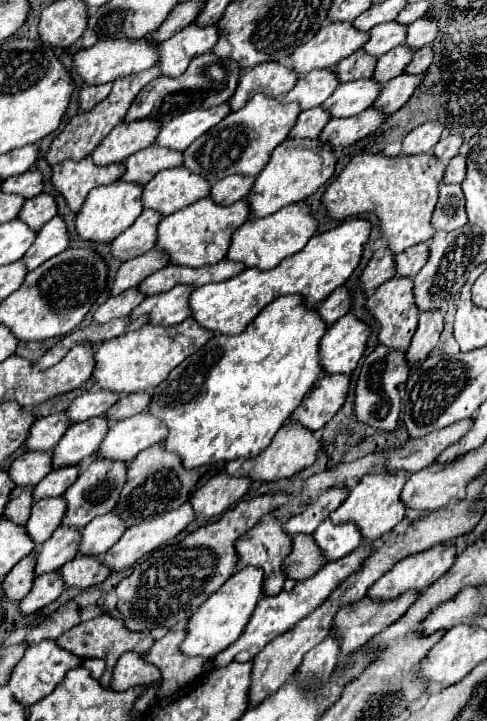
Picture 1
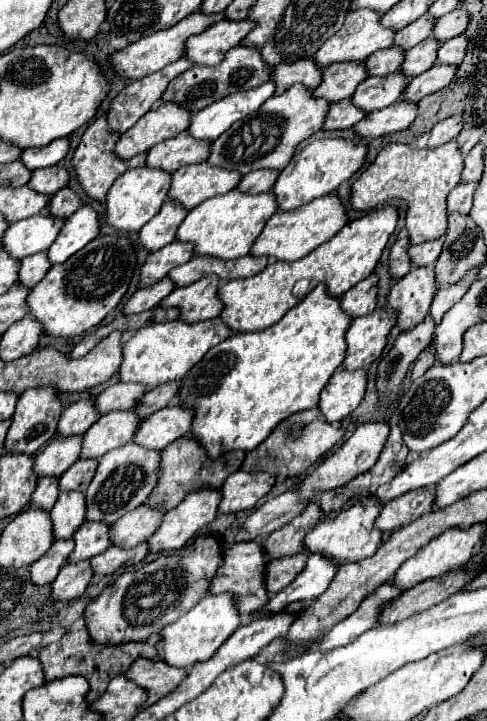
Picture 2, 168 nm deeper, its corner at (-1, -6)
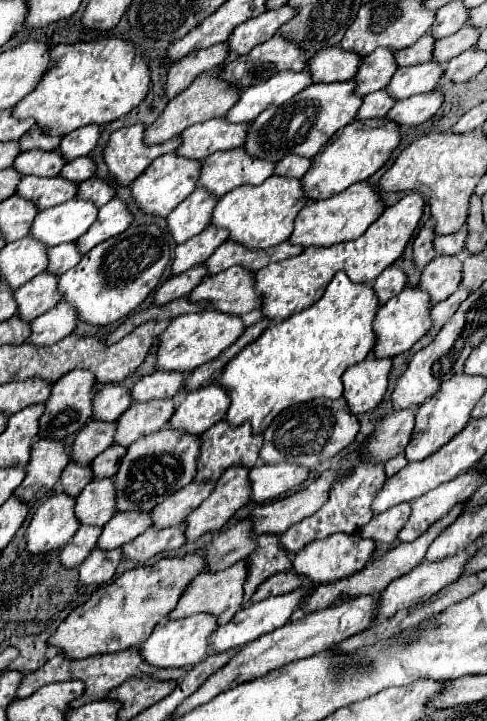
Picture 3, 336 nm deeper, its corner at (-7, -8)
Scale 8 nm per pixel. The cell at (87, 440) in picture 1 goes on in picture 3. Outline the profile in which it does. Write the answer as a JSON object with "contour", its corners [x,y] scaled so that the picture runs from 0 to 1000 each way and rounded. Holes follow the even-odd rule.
{"contour":[[[310,555],[298,560],[269,560],[236,585],[240,596],[232,605],[232,616],[265,619],[294,605],[331,596],[355,569],[355,555]]]}

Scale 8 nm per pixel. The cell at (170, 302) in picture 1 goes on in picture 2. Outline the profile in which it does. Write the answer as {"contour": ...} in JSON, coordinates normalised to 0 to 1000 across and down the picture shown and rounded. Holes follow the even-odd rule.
{"contour":[[[425,383],[413,386],[409,391],[380,397],[380,399],[359,399],[335,419],[335,427],[372,427],[372,444],[380,447],[413,447],[441,441],[458,433],[458,419],[450,419],[450,402],[454,386]]]}

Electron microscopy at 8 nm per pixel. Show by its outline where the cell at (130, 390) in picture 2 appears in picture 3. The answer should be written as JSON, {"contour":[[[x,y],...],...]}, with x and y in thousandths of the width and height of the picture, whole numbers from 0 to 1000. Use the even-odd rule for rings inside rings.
{"contour":[[[314,516],[306,521],[294,521],[269,541],[269,558],[306,558],[306,555],[339,555],[339,552],[355,552],[363,544],[363,538],[372,538],[372,527],[380,524],[380,519],[363,519],[363,516]]]}

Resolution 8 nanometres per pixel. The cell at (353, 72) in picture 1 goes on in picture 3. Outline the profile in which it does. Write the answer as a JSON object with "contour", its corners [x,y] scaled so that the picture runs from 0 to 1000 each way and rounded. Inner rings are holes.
{"contour":[[[881,47],[864,50],[848,64],[811,72],[815,92],[823,92],[823,94],[832,92],[836,94],[836,92],[852,92],[852,89],[881,86],[885,83],[885,72],[889,72],[889,61],[893,61],[889,50],[881,50]]]}

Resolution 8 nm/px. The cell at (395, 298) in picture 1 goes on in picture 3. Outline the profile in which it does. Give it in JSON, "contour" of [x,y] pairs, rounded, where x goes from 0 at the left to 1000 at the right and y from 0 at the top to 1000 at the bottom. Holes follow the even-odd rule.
{"contour":[[[893,355],[869,374],[856,399],[885,411],[885,422],[914,416],[943,399],[947,361],[938,355]]]}

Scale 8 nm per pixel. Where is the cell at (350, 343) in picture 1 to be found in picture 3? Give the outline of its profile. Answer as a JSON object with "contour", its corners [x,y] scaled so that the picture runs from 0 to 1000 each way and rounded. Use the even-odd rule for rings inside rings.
{"contour":[[[832,399],[823,408],[807,411],[795,422],[786,422],[766,444],[766,460],[770,460],[770,480],[762,485],[762,497],[807,497],[823,488],[836,488],[881,455],[885,455],[885,444],[881,444],[881,430],[885,430],[885,419],[877,405],[860,402],[860,399]]]}

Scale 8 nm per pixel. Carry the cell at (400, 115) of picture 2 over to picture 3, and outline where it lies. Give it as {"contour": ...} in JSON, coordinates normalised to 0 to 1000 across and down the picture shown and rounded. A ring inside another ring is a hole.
{"contour":[[[877,128],[877,130],[856,130],[844,133],[836,139],[815,141],[799,155],[795,155],[795,166],[840,178],[840,175],[860,175],[869,169],[877,169],[897,150],[906,147],[910,133],[901,128]]]}

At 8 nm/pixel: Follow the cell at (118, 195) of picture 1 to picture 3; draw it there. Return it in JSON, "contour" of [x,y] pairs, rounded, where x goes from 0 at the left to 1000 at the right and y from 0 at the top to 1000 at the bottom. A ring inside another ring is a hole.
{"contour":[[[355,211],[355,214],[339,214],[339,216],[322,219],[322,222],[314,222],[314,225],[302,230],[302,236],[298,236],[285,247],[277,247],[277,250],[269,252],[269,258],[265,258],[265,261],[269,261],[269,275],[273,275],[273,280],[281,283],[281,288],[285,288],[294,297],[339,302],[368,280],[376,280],[376,277],[405,261],[405,227],[413,227],[413,225],[380,222],[380,219],[363,216],[359,211]]]}

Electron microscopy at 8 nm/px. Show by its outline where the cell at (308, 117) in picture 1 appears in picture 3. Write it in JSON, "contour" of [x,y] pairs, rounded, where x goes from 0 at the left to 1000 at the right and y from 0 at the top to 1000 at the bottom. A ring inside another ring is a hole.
{"contour":[[[791,125],[754,130],[754,133],[745,133],[745,144],[741,144],[741,150],[733,153],[733,161],[729,161],[729,164],[733,164],[733,166],[786,164],[807,144],[811,144],[811,139],[803,139]]]}

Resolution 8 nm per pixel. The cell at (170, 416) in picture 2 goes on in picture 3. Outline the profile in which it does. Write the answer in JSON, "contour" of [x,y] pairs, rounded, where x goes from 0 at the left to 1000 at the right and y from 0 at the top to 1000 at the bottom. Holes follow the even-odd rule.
{"contour":[[[446,533],[409,538],[405,544],[384,546],[384,552],[359,566],[347,580],[347,594],[384,602],[413,602],[421,594],[433,594],[462,580],[466,563],[470,549],[462,549],[462,541],[446,538]]]}

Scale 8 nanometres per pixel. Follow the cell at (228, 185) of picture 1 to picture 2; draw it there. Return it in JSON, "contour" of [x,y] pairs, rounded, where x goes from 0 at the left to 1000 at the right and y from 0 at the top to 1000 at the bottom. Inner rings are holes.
{"contour":[[[524,236],[524,239],[507,241],[507,244],[499,244],[499,250],[491,252],[487,264],[511,266],[511,269],[548,266],[565,255],[569,244],[573,244],[573,236]]]}

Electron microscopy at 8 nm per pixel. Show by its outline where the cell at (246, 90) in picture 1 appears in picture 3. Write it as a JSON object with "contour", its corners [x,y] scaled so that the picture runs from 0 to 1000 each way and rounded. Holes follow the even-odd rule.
{"contour":[[[676,67],[634,80],[630,97],[643,114],[659,114],[659,117],[708,114],[725,108],[725,100],[733,100],[737,86],[741,80],[725,78],[725,72],[700,72],[700,67]]]}

